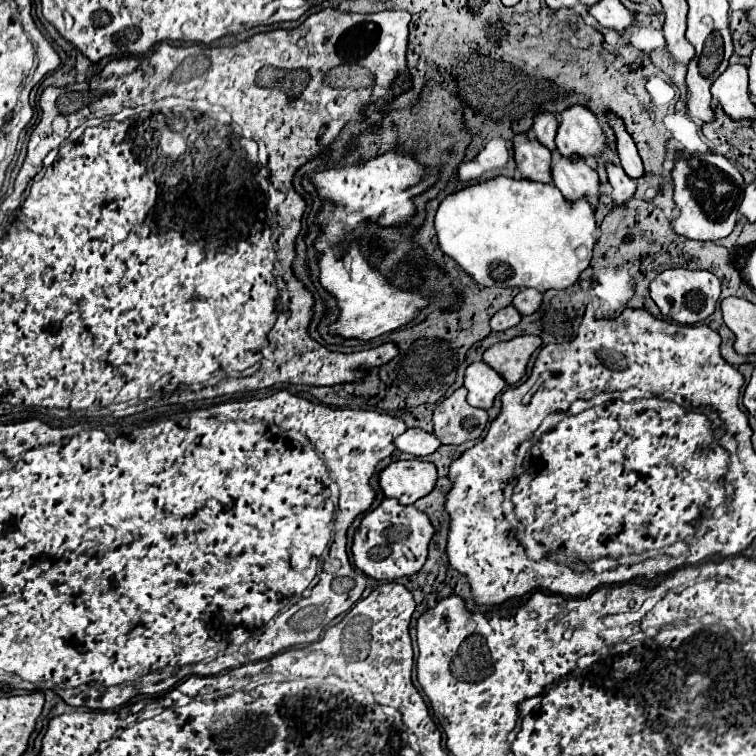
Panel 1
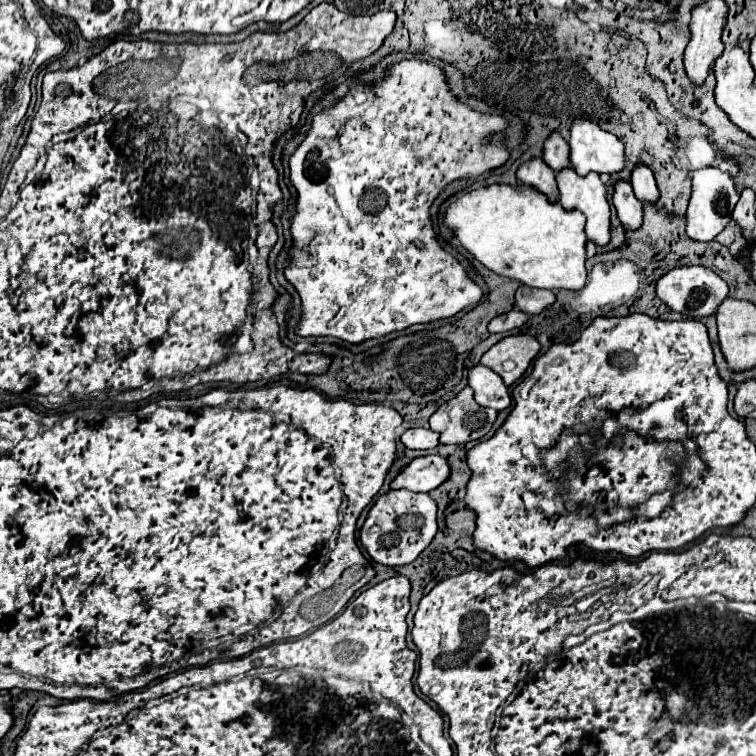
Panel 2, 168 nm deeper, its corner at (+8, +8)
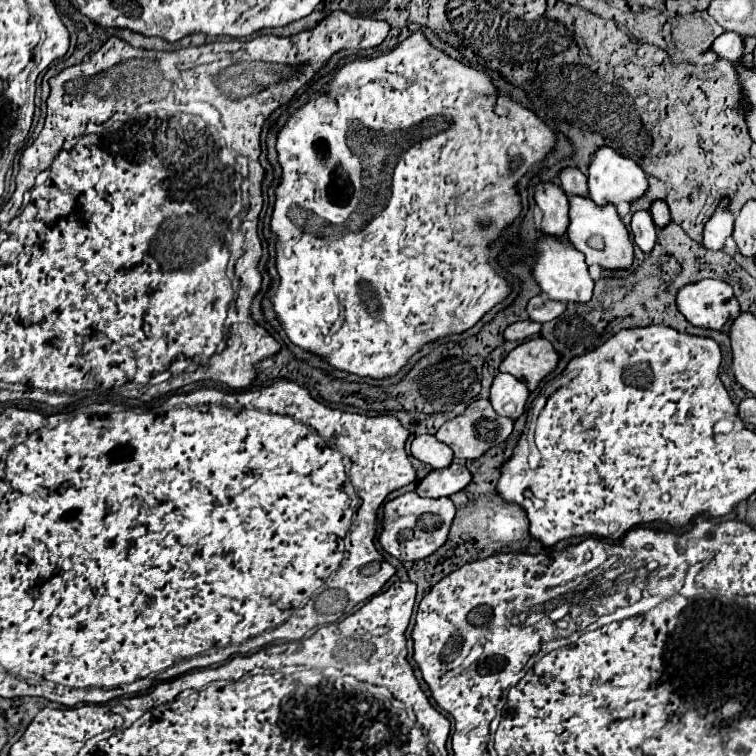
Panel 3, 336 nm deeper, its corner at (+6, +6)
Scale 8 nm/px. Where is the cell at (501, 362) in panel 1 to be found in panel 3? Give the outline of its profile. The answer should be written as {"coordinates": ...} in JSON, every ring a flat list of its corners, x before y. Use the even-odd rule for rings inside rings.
{"coordinates":[[540,336,530,338,516,346,508,356,500,362,498,370,508,372,522,380,530,390,538,386,538,382,550,374,558,364,558,354,552,344]]}

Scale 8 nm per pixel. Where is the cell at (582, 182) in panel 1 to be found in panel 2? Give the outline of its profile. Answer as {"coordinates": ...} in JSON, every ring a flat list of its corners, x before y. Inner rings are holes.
{"coordinates":[[572,168,556,174,560,204,566,210,580,210,586,216,586,238,596,246,610,242,610,204,606,186,598,174,580,178]]}

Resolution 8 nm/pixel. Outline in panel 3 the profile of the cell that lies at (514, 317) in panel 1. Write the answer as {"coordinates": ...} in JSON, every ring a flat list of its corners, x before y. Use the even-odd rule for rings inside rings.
{"coordinates":[[524,320,524,322,514,322,504,330,504,338,506,340,526,340,530,336,536,336,540,332,540,324,532,322,532,320]]}

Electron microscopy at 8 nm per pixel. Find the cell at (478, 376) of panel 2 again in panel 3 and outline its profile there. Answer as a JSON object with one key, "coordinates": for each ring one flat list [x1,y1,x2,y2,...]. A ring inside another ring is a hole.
{"coordinates":[[496,374,490,386,490,402,496,414,502,414,506,418,516,420,526,406,528,400,528,388,510,374]]}

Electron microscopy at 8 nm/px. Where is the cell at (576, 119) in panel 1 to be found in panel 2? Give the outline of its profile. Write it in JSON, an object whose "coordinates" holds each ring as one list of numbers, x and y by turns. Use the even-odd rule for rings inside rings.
{"coordinates":[[576,120,570,128,570,162,576,174,614,174,626,166,624,144,592,120]]}

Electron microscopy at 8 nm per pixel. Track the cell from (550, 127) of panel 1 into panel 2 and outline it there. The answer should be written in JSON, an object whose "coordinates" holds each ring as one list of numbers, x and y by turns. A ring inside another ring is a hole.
{"coordinates":[[556,132,552,134,544,144,544,162,554,170,560,172,564,168,570,168,568,162,568,142]]}

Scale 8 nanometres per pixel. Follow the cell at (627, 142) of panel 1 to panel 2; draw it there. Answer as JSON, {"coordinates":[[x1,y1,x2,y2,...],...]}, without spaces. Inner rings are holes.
{"coordinates":[[638,164,632,172,632,188,634,188,634,194,640,202,650,202,650,204,656,204,658,198,660,198,660,192,658,192,658,186,656,186,656,180,654,180,654,174,648,166,644,164]]}

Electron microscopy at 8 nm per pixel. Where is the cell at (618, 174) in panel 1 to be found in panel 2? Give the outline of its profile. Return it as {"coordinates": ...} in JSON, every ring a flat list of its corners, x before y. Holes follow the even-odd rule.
{"coordinates":[[618,182,616,184,616,190,614,190,614,206,616,206,616,212,618,212,618,218,624,226,624,230,638,230,642,226,642,202,634,196,634,190,628,182]]}

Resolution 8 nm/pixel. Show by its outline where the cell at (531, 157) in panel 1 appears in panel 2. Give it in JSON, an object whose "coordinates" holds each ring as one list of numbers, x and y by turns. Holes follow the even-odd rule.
{"coordinates":[[534,158,530,162,524,162,516,176,524,186,540,190,550,202,558,202,560,192,556,186,556,174,550,166,544,164,542,158]]}

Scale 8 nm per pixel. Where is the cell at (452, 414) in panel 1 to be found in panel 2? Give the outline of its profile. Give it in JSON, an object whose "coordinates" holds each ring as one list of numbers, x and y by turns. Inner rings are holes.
{"coordinates":[[464,388,430,418,430,430,440,434,440,444,466,444,482,440,494,426,498,412,474,400,472,388]]}

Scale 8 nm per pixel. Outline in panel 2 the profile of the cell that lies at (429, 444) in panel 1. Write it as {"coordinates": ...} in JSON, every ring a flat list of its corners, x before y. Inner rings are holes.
{"coordinates":[[410,428,400,436,400,440,412,450,432,450,438,444,438,434,426,428]]}

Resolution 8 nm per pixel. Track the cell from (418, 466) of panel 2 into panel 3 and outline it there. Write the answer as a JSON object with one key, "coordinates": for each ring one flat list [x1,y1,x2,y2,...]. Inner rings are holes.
{"coordinates":[[452,462,446,468,440,470,430,470,416,486,416,494,420,496,430,496,430,498,440,498,440,496,450,496,462,488,466,488,466,484,470,484,472,476,470,472]]}

